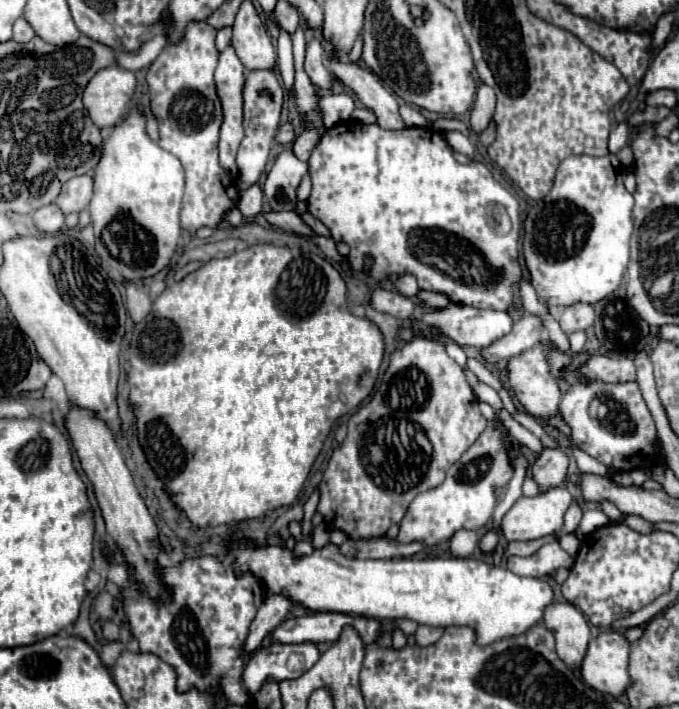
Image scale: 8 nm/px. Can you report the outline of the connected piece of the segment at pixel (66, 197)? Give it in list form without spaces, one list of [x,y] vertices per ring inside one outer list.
[[[75,176],[73,180],[67,180],[61,188],[61,194],[57,196],[55,204],[63,214],[81,212],[89,206],[93,194],[93,178],[91,176]]]

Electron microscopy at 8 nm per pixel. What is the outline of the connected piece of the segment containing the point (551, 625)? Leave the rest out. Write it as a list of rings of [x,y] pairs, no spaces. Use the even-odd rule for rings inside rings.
[[[553,602],[543,610],[543,624],[553,632],[561,660],[565,660],[569,668],[579,668],[591,640],[583,612],[569,602]]]

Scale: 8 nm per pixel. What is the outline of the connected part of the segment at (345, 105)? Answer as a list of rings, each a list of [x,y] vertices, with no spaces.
[[[331,94],[331,96],[323,96],[319,106],[325,114],[325,126],[331,128],[331,126],[351,118],[355,102],[353,102],[352,96],[348,94]]]

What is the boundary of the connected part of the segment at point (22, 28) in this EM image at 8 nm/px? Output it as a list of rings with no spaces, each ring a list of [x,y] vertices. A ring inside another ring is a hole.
[[[23,18],[15,20],[15,24],[13,24],[13,40],[15,42],[29,42],[33,36],[35,36],[33,28]]]

